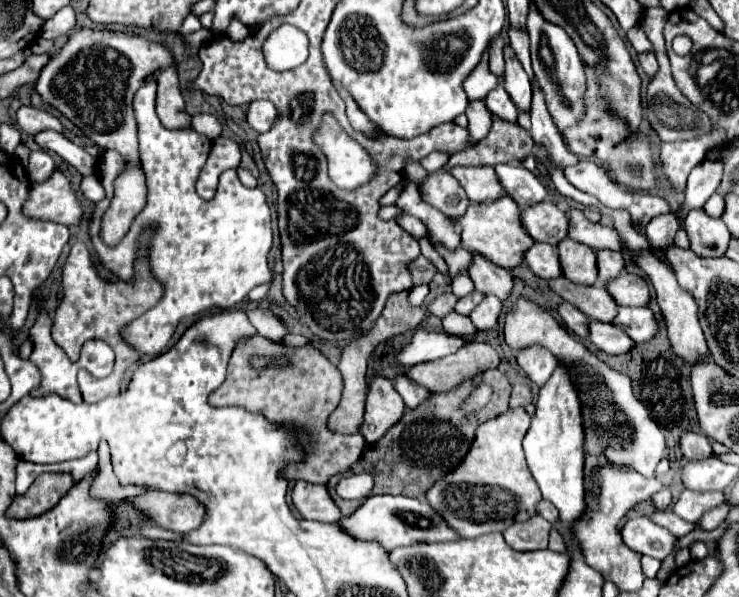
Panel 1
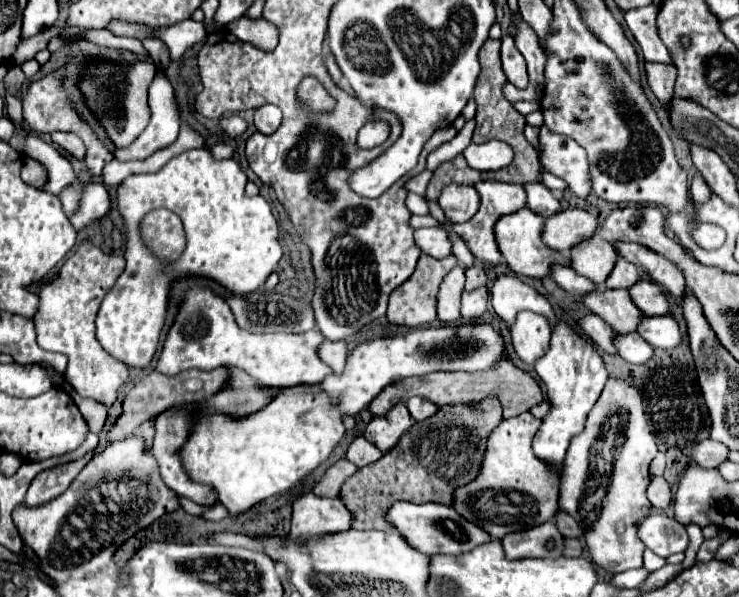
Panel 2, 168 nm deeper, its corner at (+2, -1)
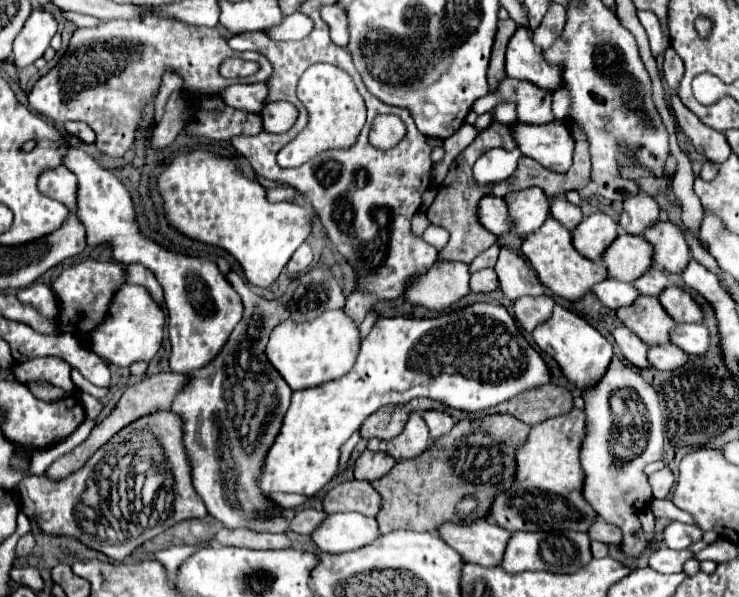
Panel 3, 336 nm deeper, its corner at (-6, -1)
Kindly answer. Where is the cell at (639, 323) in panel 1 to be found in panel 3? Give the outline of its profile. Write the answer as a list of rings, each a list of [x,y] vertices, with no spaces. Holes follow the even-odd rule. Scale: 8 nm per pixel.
[[[683,323],[675,327],[675,331],[671,333],[671,341],[673,345],[683,347],[683,351],[689,355],[705,355],[711,345],[711,333],[701,323]]]

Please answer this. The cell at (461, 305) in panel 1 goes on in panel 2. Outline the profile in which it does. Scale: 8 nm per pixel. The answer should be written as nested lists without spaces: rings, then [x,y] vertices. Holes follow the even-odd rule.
[[[473,265],[473,267],[471,267],[471,269],[467,269],[465,273],[467,273],[465,291],[473,291],[473,287],[483,287],[483,285],[487,285],[487,277],[485,277],[483,267]]]

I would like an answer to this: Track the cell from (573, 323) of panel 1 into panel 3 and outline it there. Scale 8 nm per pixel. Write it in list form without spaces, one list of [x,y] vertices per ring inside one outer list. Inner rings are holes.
[[[617,327],[615,329],[615,341],[617,341],[623,357],[631,365],[635,365],[639,369],[651,369],[651,363],[647,359],[647,349],[649,347],[633,331],[629,331],[627,327]]]

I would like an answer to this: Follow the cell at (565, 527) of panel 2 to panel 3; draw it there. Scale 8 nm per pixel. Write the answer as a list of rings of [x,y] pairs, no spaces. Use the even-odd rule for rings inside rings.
[[[599,519],[593,523],[593,527],[589,529],[589,537],[595,539],[595,541],[601,541],[601,543],[611,543],[611,545],[621,545],[621,531],[619,527]]]

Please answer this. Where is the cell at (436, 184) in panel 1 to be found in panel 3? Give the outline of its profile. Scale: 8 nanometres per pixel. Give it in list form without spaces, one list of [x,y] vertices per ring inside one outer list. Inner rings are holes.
[[[487,195],[479,203],[479,219],[481,223],[495,235],[505,235],[511,231],[511,217],[507,203],[499,197]]]

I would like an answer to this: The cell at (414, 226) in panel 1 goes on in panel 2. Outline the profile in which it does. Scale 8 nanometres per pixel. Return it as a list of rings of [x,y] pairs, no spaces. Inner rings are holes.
[[[429,227],[429,229],[417,229],[415,231],[415,245],[435,257],[435,259],[445,259],[447,255],[451,255],[453,251],[453,243],[447,235],[447,231],[443,231],[441,227]]]

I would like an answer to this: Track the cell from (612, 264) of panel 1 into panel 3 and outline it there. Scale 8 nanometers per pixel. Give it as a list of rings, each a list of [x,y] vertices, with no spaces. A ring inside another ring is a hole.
[[[651,267],[651,269],[647,271],[647,275],[639,277],[639,279],[633,283],[633,287],[637,287],[637,289],[641,291],[641,295],[651,295],[651,297],[657,297],[667,285],[669,285],[667,273],[665,273],[663,269],[659,269],[659,267],[657,267],[657,269]]]

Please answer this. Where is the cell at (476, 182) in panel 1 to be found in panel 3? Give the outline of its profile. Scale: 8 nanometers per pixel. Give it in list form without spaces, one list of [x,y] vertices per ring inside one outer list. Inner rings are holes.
[[[539,187],[509,193],[505,197],[511,219],[515,221],[517,235],[529,235],[537,231],[549,217],[549,197]]]

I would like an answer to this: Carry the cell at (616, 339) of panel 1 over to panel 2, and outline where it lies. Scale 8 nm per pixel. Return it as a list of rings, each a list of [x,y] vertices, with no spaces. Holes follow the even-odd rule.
[[[615,333],[615,349],[629,363],[645,363],[653,355],[653,347],[637,333]]]

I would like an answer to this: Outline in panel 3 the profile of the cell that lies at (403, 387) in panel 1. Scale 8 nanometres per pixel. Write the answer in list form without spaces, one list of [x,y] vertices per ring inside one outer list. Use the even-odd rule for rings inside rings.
[[[425,411],[423,419],[425,419],[433,439],[439,439],[441,435],[447,435],[447,431],[451,431],[451,427],[455,425],[455,421],[443,411]]]

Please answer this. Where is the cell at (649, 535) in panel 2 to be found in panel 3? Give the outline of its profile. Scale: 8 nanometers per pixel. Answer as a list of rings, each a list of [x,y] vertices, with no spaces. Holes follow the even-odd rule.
[[[671,521],[665,527],[665,545],[669,549],[687,549],[689,545],[701,541],[703,531],[693,525],[685,525],[679,521]]]

